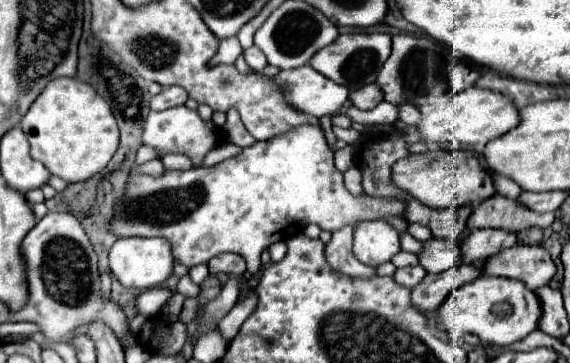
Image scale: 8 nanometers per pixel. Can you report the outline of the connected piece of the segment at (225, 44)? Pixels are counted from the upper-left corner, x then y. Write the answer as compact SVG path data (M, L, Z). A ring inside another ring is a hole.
M227 37L225 41L219 41L219 51L217 51L217 61L219 63L235 63L235 59L241 55L241 45L237 37Z

